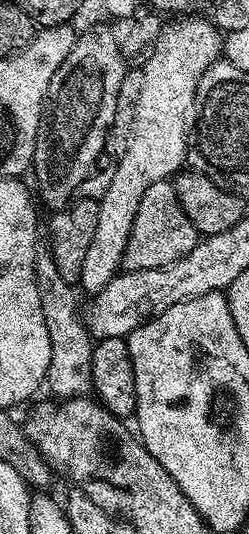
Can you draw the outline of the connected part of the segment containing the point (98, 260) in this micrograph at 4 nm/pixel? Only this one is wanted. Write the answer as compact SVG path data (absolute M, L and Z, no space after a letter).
M186 17L183 21L174 21L165 26L162 30L162 34L158 36L157 43L154 44L154 48L150 50L144 64L141 66L142 74L144 75L144 83L140 87L140 103L134 109L134 128L130 134L130 137L126 140L126 150L121 153L117 158L118 166L114 169L114 174L111 175L110 181L105 182L104 188L100 193L100 200L98 201L98 218L96 219L96 235L92 235L92 243L88 247L88 255L84 255L84 267L82 268L82 279L80 282L81 288L87 289L87 294L93 295L99 293L103 287L106 286L113 277L118 276L122 269L122 260L124 259L124 251L128 247L128 239L130 238L130 232L134 226L134 220L136 219L136 211L140 207L140 199L144 199L144 191L148 191L148 187L152 187L152 183L160 183L161 181L173 178L175 174L183 168L184 162L188 157L188 146L192 141L192 126L196 121L196 102L199 100L198 96L198 84L200 79L204 75L204 71L208 71L208 67L219 60L224 53L224 37L220 32L217 25L213 20L207 19L206 21L202 17Z

